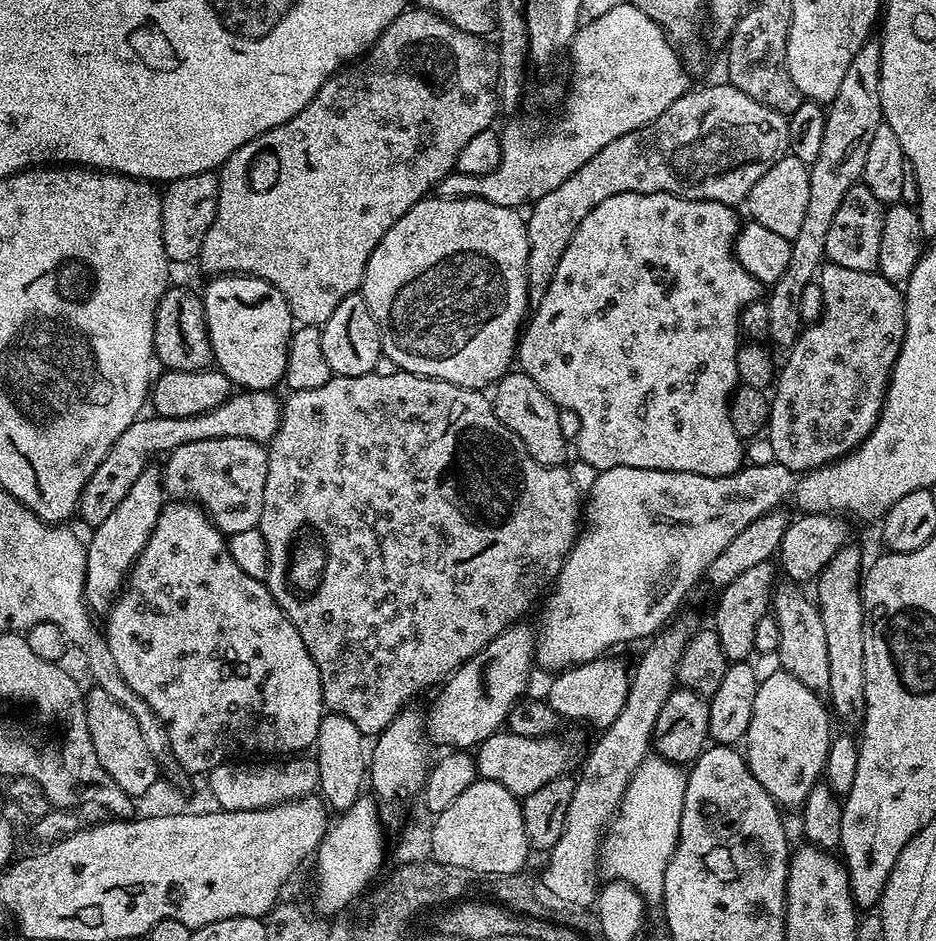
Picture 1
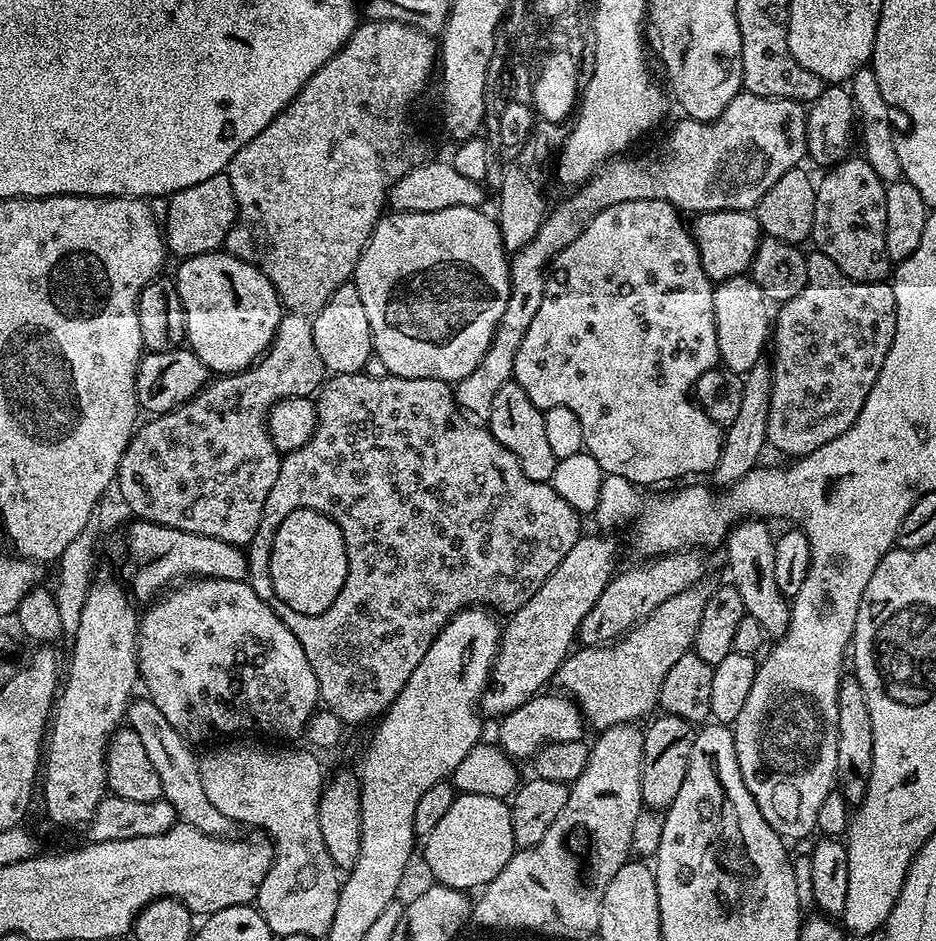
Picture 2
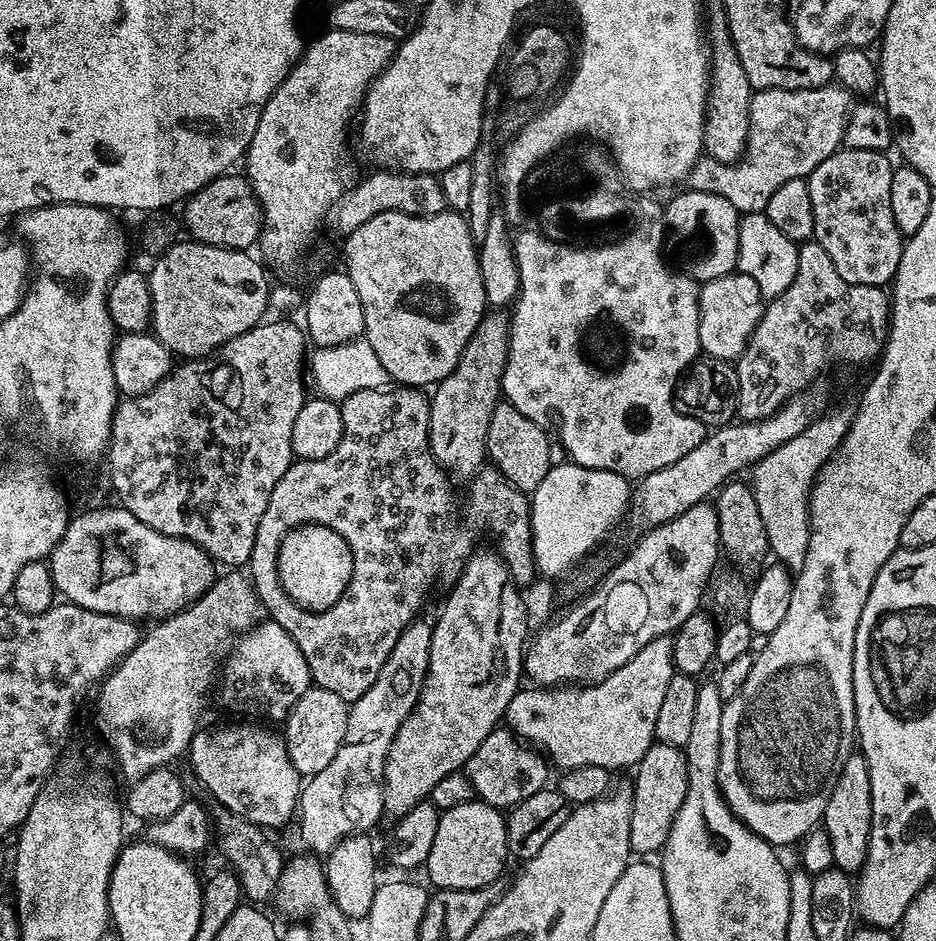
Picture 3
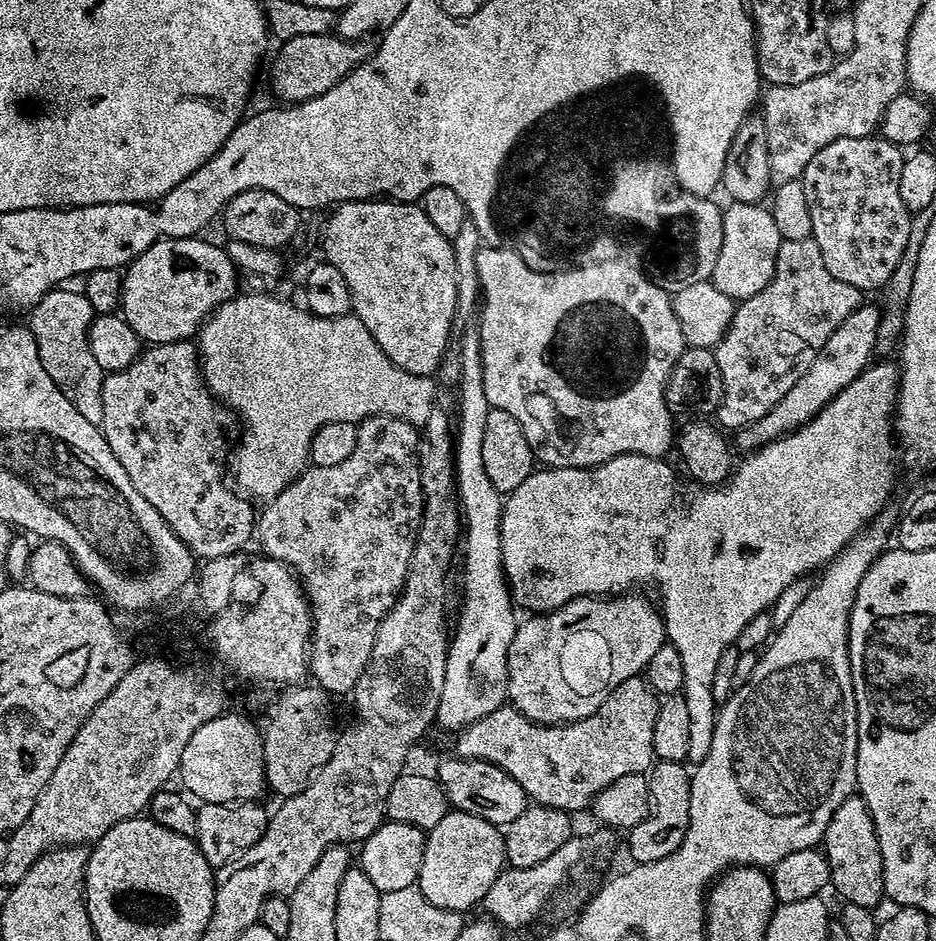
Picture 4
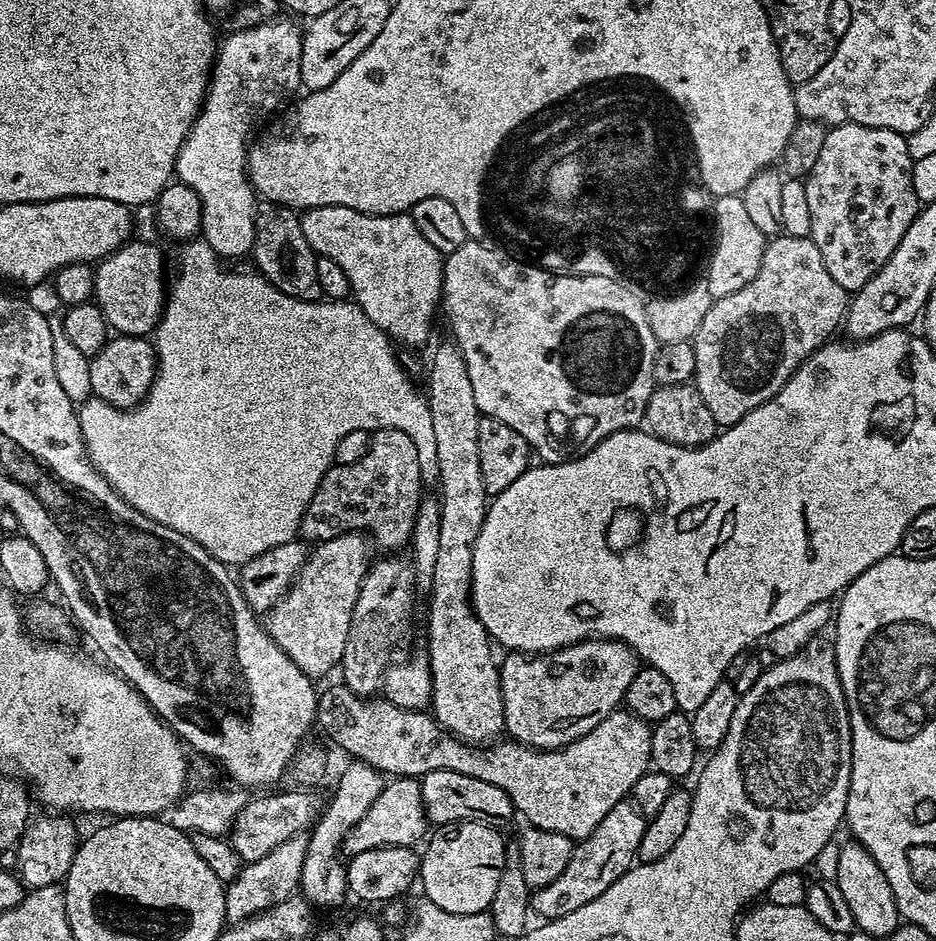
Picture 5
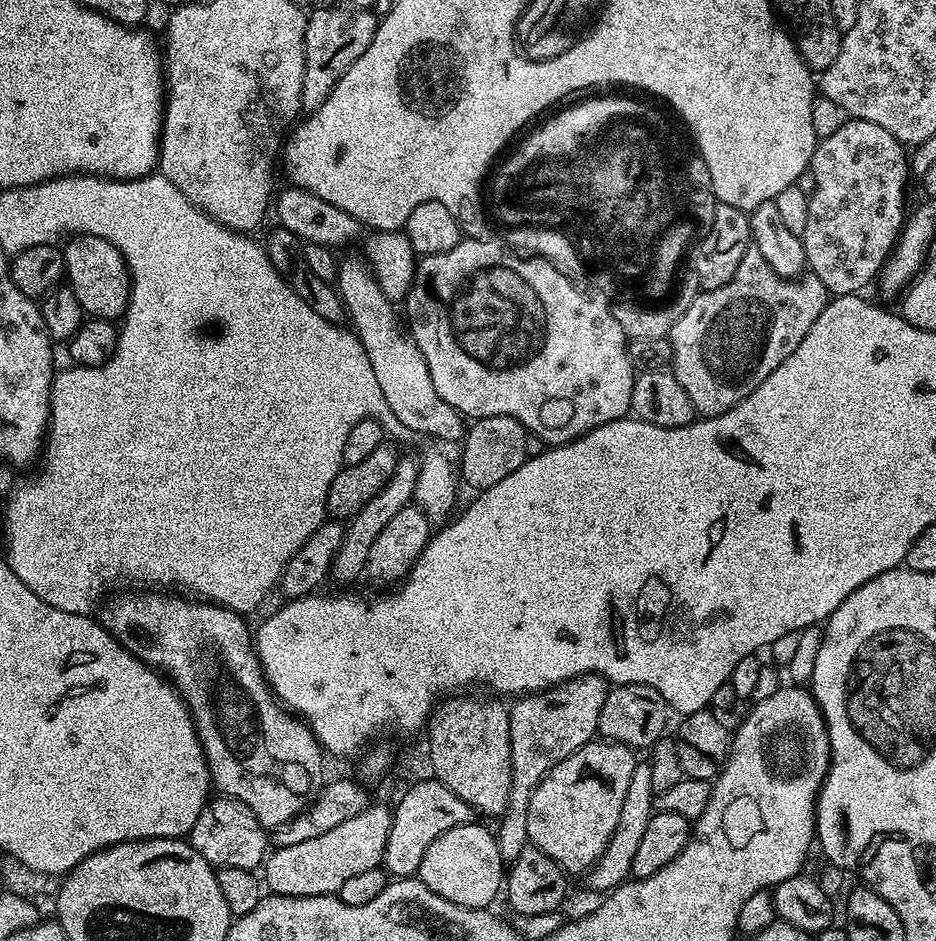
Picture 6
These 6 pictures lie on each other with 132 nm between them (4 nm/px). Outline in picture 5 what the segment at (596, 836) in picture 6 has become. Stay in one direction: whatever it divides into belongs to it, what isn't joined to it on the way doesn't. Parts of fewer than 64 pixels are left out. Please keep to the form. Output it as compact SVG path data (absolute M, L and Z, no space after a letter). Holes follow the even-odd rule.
M336 682L317 695L316 724L342 751L349 752L353 761L368 764L389 777L422 778L441 768L490 782L506 790L512 799L513 809L519 815L521 812L531 827L554 830L554 834L566 834L566 838L574 842L585 840L598 826L598 822L602 822L602 818L606 818L606 814L610 814L610 810L614 810L614 806L618 806L618 802L631 793L638 778L649 771L652 762L650 738L653 725L627 710L617 710L602 718L602 722L598 722L590 734L582 734L582 738L570 742L565 748L527 748L525 744L518 744L511 738L501 739L491 746L473 746L447 732L435 716L427 711L400 708L387 698L369 698L350 690L343 682Z

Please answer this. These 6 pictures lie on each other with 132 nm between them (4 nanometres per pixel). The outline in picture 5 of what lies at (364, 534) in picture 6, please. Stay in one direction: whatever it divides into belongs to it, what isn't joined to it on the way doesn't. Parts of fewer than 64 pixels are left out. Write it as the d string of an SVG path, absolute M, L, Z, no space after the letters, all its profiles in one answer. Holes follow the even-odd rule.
M343 532L341 536L319 541L309 551L308 561L300 567L296 581L289 586L284 597L272 607L272 611L267 613L268 635L294 661L298 670L302 670L306 675L319 678L339 665L342 654L346 650L346 638L350 634L354 602L358 602L364 576L374 560L372 552L374 553L374 548L369 537L360 532Z

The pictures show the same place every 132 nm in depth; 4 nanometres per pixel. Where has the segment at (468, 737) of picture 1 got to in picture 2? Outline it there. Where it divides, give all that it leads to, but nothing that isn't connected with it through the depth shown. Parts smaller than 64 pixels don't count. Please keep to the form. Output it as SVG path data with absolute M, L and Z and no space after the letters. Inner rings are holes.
M581 535L570 554L558 562L554 574L542 582L538 594L507 617L508 624L506 620L500 635L500 650L492 663L490 683L478 701L479 711L485 717L503 718L532 699L551 676L553 679L559 673L562 662L573 651L582 618L602 598L602 590L606 590L618 568L615 542L608 537L611 535L600 535L604 536Z

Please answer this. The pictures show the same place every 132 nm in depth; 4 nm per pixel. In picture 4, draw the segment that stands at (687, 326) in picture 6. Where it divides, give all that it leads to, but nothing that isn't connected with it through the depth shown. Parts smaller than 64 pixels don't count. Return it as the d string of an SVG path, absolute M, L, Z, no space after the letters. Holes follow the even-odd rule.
M812 238L781 240L774 278L758 294L737 303L727 334L714 349L724 383L722 402L714 413L719 427L739 430L767 414L782 398L782 394L786 394L786 390L790 390L790 386L794 386L794 382L798 382L798 378L810 370L810 362L818 358L818 350L826 346L826 338L830 338L830 334L834 334L834 330L838 330L838 326L842 326L842 322L846 322L849 314L861 303L862 294L858 289L834 278L834 274L826 270L818 242Z

